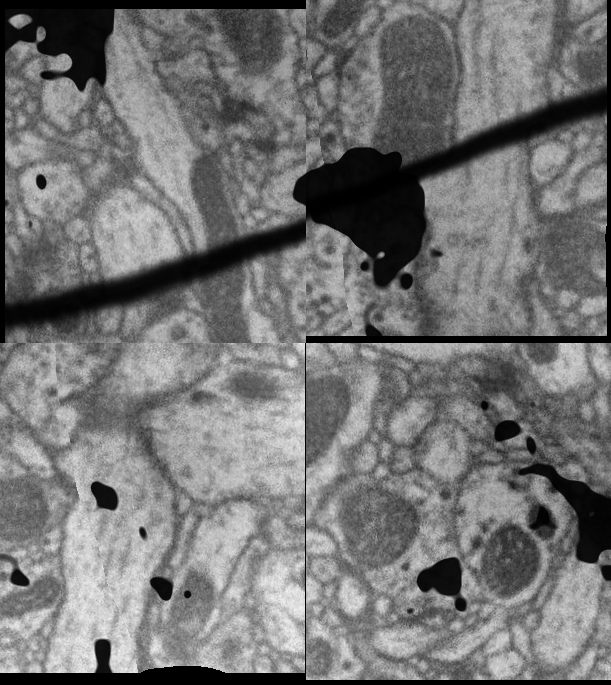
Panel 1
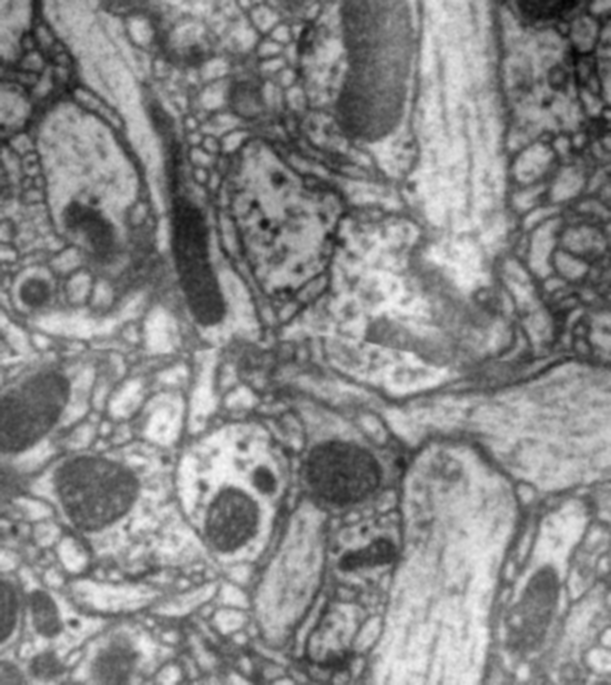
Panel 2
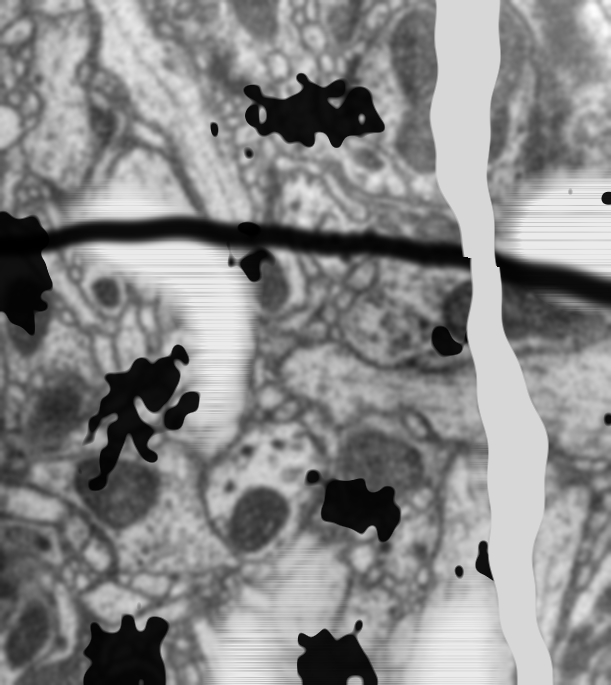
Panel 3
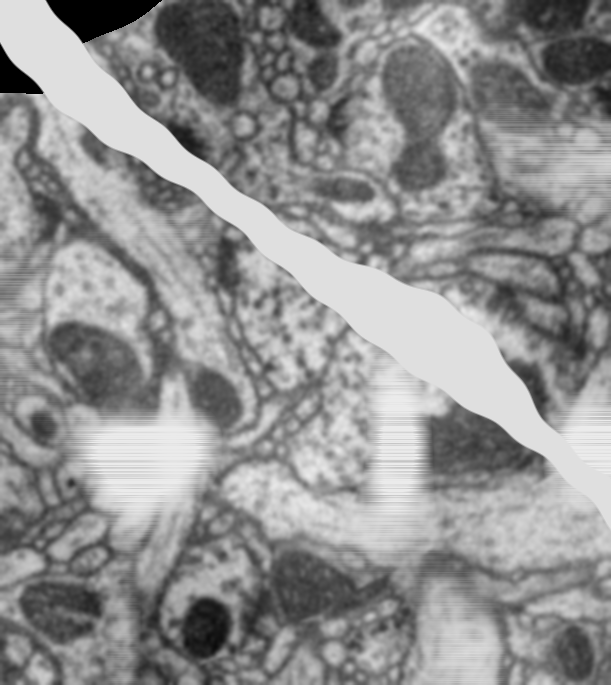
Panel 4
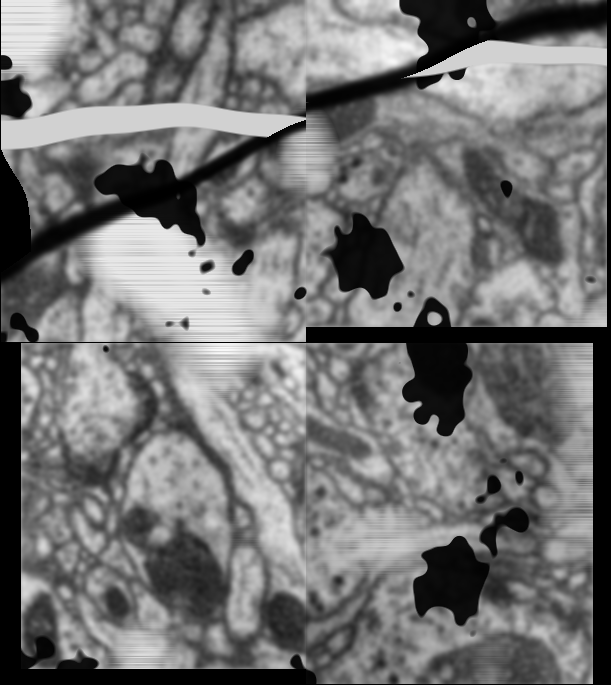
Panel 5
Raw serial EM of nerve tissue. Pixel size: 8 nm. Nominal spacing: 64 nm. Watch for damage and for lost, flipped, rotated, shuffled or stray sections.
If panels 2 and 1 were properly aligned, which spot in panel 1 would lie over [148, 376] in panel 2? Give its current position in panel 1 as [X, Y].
[430, 401]

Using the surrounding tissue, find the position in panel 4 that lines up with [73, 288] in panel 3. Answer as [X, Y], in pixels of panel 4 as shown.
[8, 419]

